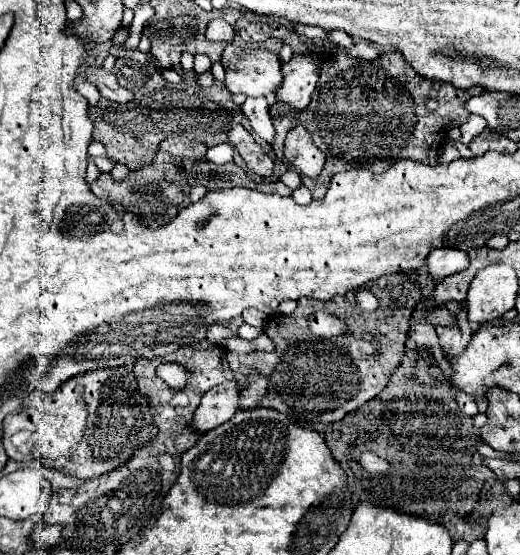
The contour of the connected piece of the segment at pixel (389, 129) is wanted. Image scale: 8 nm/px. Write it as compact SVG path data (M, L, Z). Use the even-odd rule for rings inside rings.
M337 48L335 52L321 58L321 74L319 74L319 82L317 82L317 88L313 92L313 100L309 104L309 110L305 110L305 114L295 114L293 118L285 118L285 116L273 118L275 130L277 130L277 142L275 142L273 150L277 152L283 148L283 140L285 140L285 134L289 132L289 128L303 124L309 130L317 148L323 150L327 156L327 162L325 162L321 176L303 178L303 186L307 186L311 190L313 198L319 200L325 196L331 176L335 176L337 172L343 172L343 170L363 168L363 170L381 172L381 170L391 168L399 160L437 164L437 150L439 150L441 142L445 140L445 132L453 126L465 124L465 120L469 118L467 110L463 108L463 102L475 94L473 90L475 88L457 90L449 84L433 82L433 80L427 80L427 78L415 74L411 64L397 50L387 52L377 60L357 60L357 58L349 58L345 48ZM427 98L435 98L439 102L439 108L435 112L429 112L425 108Z

